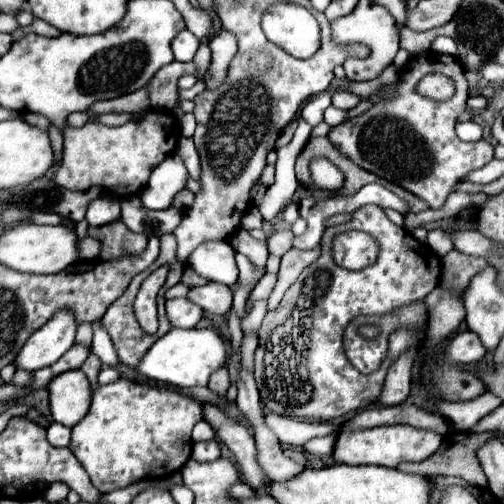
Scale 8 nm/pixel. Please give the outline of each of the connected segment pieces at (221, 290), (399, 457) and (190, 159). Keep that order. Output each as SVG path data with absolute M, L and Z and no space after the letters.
M209 282L205 286L195 286L191 288L191 292L187 294L189 300L193 300L195 304L199 304L205 312L211 314L227 314L231 310L231 300L233 300L233 292L229 290L229 286L219 284L219 282Z
M393 424L393 426L377 426L367 430L341 430L333 448L333 458L339 464L373 464L379 462L379 466L385 468L397 468L401 462L419 462L425 460L425 456L431 456L443 436L429 430L411 428L405 424Z
M181 138L179 144L177 144L177 152L185 160L189 176L193 180L199 180L199 176L201 176L201 162L199 162L199 154L197 154L197 150L193 146L193 140L191 138Z

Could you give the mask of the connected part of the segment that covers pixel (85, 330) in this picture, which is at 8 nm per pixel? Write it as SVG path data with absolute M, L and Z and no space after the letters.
M81 324L81 326L77 328L77 338L75 338L75 344L81 344L81 346L91 346L91 338L93 338L91 324Z

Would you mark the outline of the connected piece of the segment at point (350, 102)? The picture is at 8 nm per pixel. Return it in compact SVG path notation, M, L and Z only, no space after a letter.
M347 92L335 93L332 97L332 105L336 108L349 110L354 108L360 102L360 98Z

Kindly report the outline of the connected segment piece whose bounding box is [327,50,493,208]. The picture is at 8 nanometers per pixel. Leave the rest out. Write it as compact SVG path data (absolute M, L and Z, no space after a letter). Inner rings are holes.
M421 52L413 58L409 58L409 62L399 70L399 78L395 84L383 88L379 92L379 100L373 102L373 106L363 112L361 116L353 118L351 122L345 122L341 126L335 126L331 128L331 132L327 134L327 138L349 158L355 160L357 166L373 172L375 176L379 178L385 178L385 180L391 180L403 188L407 188L409 192L413 192L415 196L427 200L429 208L441 208L445 198L451 194L453 186L469 172L469 170L475 170L479 166L485 166L491 162L493 158L493 146L487 142L487 140L479 140L475 144L467 144L463 140L459 140L457 132L455 132L455 124L459 122L461 114L465 112L467 108L467 94L469 90L469 84L467 84L467 78L465 78L465 68L463 64L455 58L455 56L449 56L449 54L437 54L437 52ZM431 72L441 72L449 78L455 80L455 96L447 102L435 102L435 100L429 100L429 98L423 98L415 92L415 86L419 82L419 78L423 78L425 74L431 74Z

